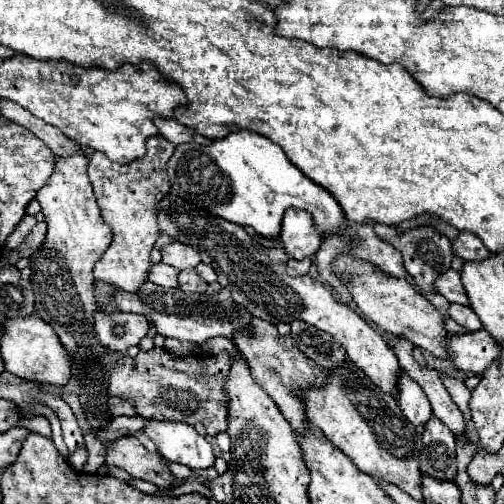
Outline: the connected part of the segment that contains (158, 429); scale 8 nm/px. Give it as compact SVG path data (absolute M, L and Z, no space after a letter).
M144 420L142 432L158 446L158 452L172 462L184 464L192 470L206 470L214 464L214 452L210 442L200 436L190 424L184 422L160 422Z

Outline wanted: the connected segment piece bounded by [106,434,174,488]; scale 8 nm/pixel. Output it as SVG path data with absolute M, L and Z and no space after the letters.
M126 434L106 444L106 464L126 470L132 478L152 482L160 488L166 488L174 482L174 476L164 466L160 454L150 454L138 438Z

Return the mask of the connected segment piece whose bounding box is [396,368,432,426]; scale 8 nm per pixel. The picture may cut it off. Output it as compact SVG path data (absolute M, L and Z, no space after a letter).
M402 368L398 372L398 382L396 382L396 400L398 400L404 416L414 426L426 424L428 418L432 416L426 394L422 394L422 388L416 382L412 382L412 378Z

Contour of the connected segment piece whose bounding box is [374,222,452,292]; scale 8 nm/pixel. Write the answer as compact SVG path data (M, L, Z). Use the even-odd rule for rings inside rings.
M374 222L374 230L378 230L380 238L386 238L386 242L390 242L404 260L404 266L408 270L408 274L416 280L416 284L426 290L432 292L434 290L434 280L438 274L450 270L450 260L452 260L452 242L440 234L438 230L434 230L432 226L422 226L422 228L414 228L414 230L398 230L396 226L388 226L388 224L380 224Z

